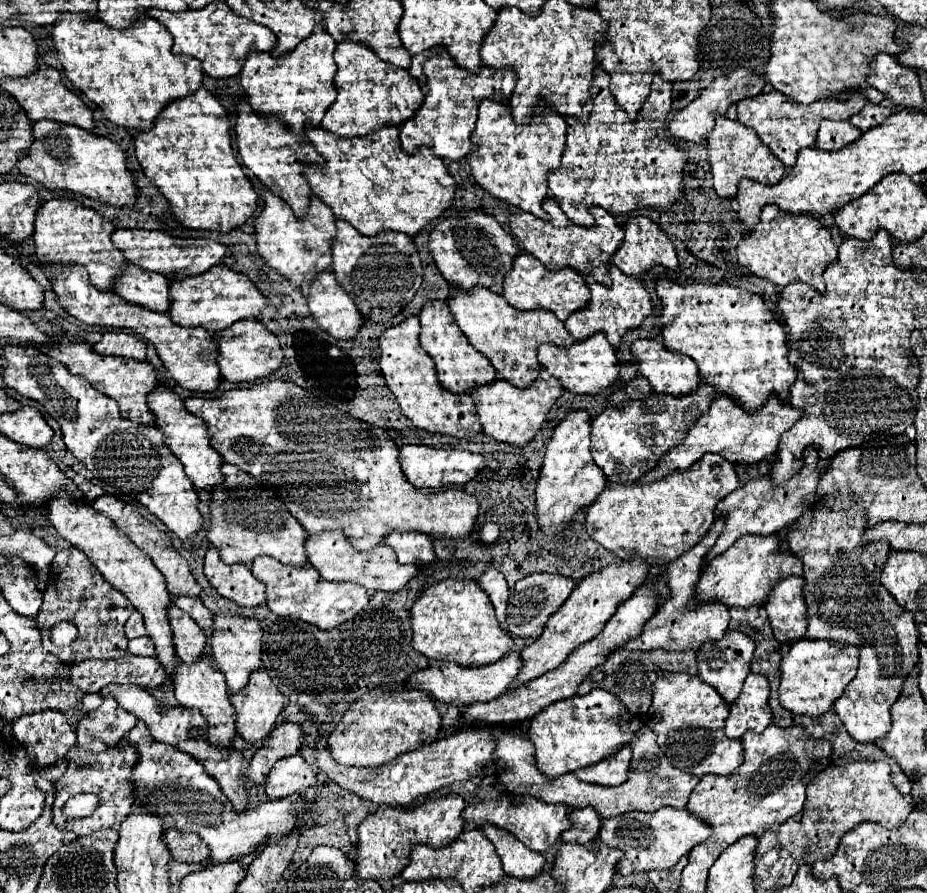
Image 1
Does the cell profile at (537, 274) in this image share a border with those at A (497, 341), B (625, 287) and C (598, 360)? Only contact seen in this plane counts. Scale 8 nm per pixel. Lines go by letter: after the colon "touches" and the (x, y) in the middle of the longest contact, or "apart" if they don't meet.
A: touches (531, 309)
B: touches (585, 304)
C: apart

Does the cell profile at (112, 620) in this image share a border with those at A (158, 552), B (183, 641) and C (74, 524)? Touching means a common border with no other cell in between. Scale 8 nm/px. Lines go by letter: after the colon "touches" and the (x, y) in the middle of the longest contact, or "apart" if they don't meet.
A: apart
B: apart
C: touches (101, 574)

